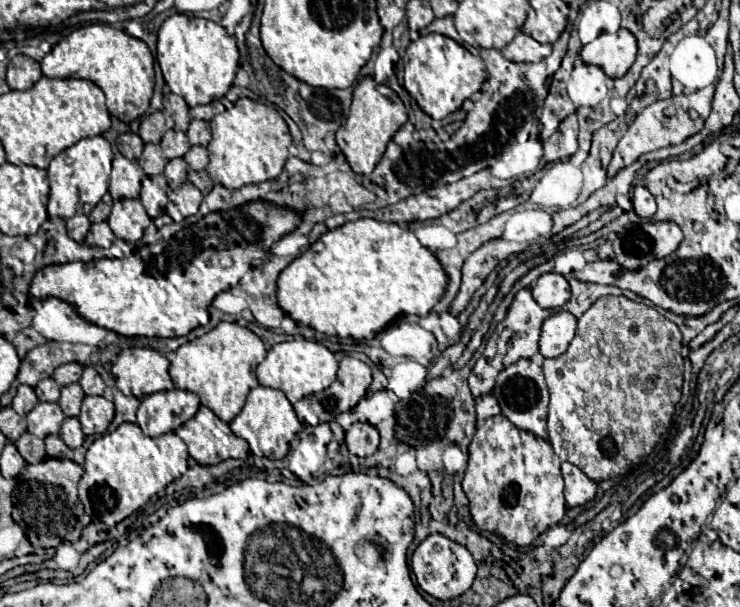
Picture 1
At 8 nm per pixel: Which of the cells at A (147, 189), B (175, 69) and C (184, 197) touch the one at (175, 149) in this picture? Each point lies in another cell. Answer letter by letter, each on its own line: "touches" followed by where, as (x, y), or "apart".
A: apart
B: apart
C: apart

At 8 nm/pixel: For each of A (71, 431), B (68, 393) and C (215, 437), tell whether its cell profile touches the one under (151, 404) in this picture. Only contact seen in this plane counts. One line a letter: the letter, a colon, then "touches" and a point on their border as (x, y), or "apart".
A: apart
B: apart
C: touches (188, 419)

